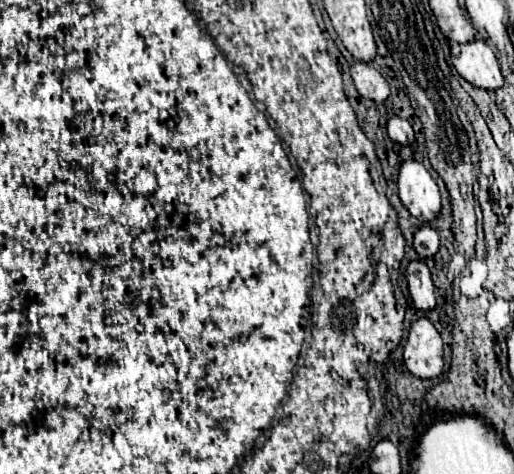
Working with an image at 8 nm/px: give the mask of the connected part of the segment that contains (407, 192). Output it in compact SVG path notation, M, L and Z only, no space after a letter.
M404 160L398 172L398 196L404 208L418 220L428 222L440 212L440 192L428 170L416 160Z

